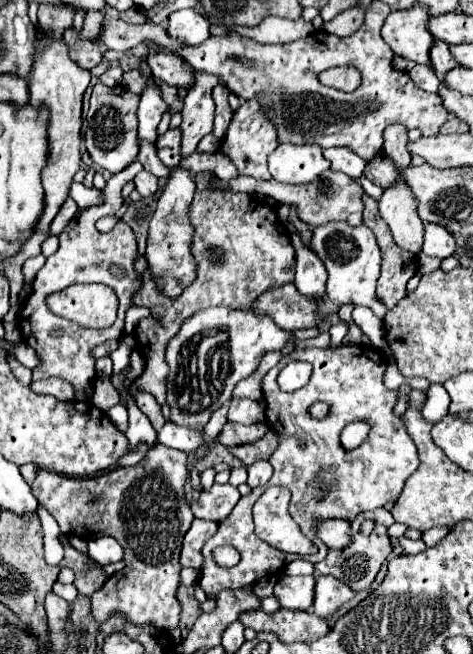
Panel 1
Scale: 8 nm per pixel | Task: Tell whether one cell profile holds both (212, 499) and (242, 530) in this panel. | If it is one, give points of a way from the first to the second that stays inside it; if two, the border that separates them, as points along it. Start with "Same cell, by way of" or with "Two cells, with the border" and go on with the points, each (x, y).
Two cells, with the border (218, 523), (222, 522), (224, 517), (233, 511), (241, 496)

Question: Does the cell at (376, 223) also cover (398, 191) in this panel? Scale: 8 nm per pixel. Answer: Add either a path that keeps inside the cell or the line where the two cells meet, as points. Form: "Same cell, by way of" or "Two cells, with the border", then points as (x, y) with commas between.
Two cells, with the border (378, 201), (381, 218), (389, 225), (395, 242), (401, 248), (416, 255)

